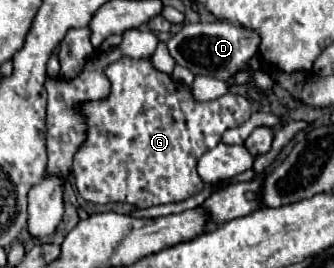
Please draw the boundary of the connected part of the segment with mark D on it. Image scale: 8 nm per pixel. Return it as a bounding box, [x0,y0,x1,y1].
[165,22,259,82]

